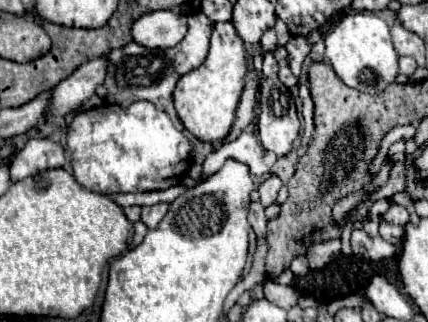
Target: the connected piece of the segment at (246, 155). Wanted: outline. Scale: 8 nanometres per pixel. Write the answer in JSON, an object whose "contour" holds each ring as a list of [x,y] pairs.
{"contour":[[[252,120],[236,140],[224,142],[218,150],[208,154],[208,158],[204,160],[204,178],[218,172],[224,166],[224,162],[230,158],[246,164],[254,176],[270,172],[270,168],[264,164],[264,148],[260,146],[254,130],[256,130],[256,120]]]}

